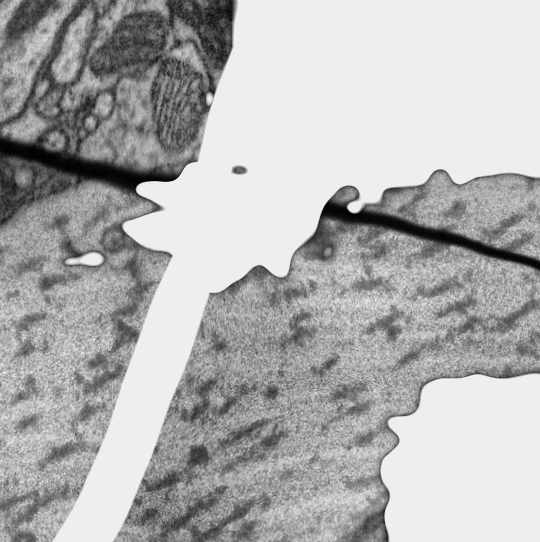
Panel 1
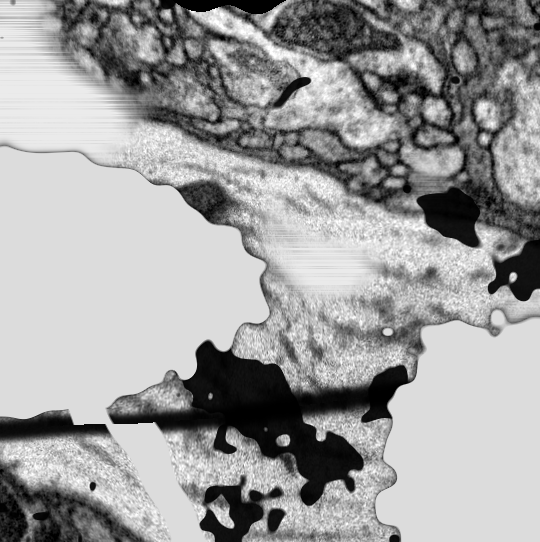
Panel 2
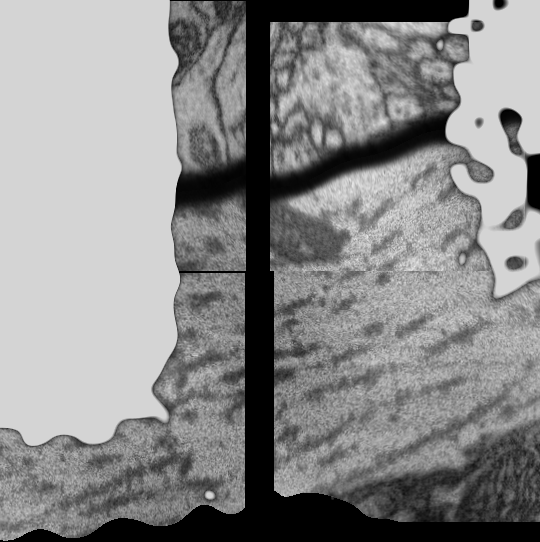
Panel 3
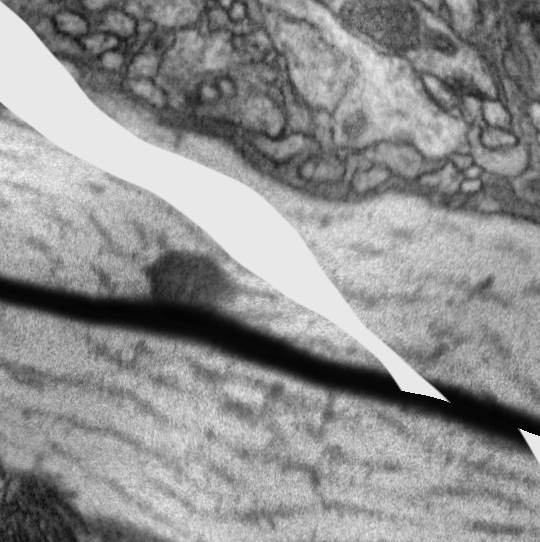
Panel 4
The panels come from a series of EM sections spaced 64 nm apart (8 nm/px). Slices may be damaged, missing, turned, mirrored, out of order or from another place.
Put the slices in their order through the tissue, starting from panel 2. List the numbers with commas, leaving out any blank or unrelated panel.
2, 4, 3, 1

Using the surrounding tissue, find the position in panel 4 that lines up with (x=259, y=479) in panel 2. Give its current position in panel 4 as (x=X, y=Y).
(x=281, y=490)

